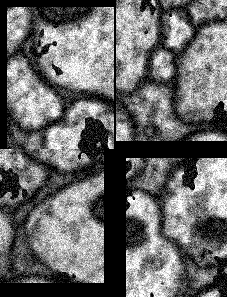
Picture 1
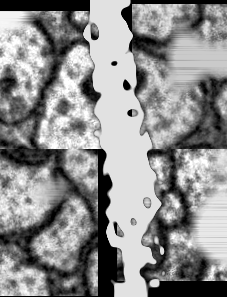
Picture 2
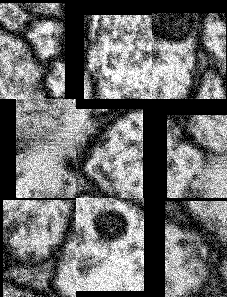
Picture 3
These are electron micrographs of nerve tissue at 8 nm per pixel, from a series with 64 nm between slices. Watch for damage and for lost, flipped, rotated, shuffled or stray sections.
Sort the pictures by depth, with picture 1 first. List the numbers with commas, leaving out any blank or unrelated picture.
1, 2, 3

